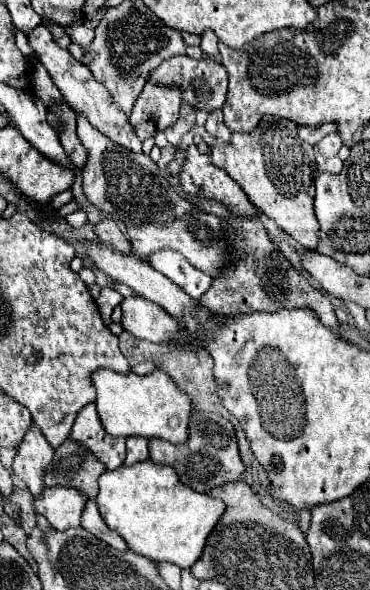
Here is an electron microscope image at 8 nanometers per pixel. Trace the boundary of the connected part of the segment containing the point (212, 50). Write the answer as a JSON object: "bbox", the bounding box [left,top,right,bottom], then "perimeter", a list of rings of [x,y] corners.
{"bbox":[200,31,218,57],"perimeter":[[[206,31],[206,33],[202,35],[200,49],[202,49],[204,55],[208,55],[208,57],[218,57],[218,37],[216,37],[216,33]]]}

